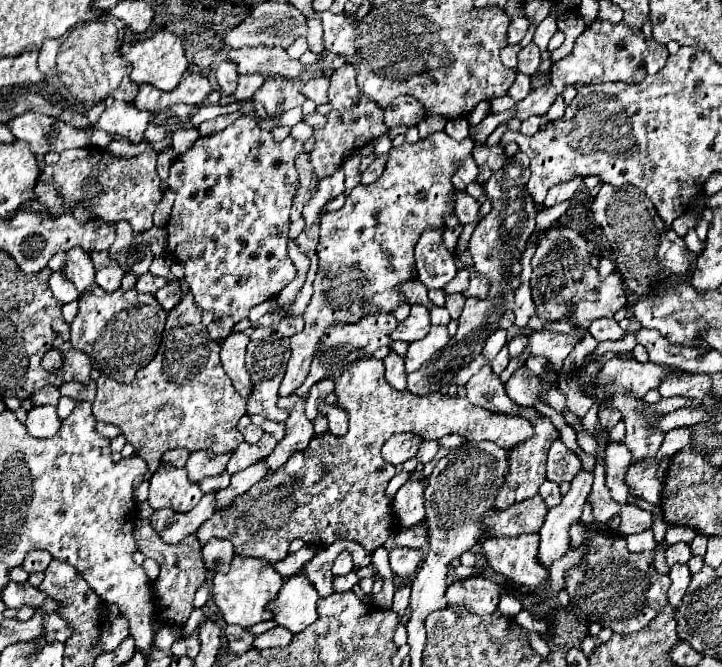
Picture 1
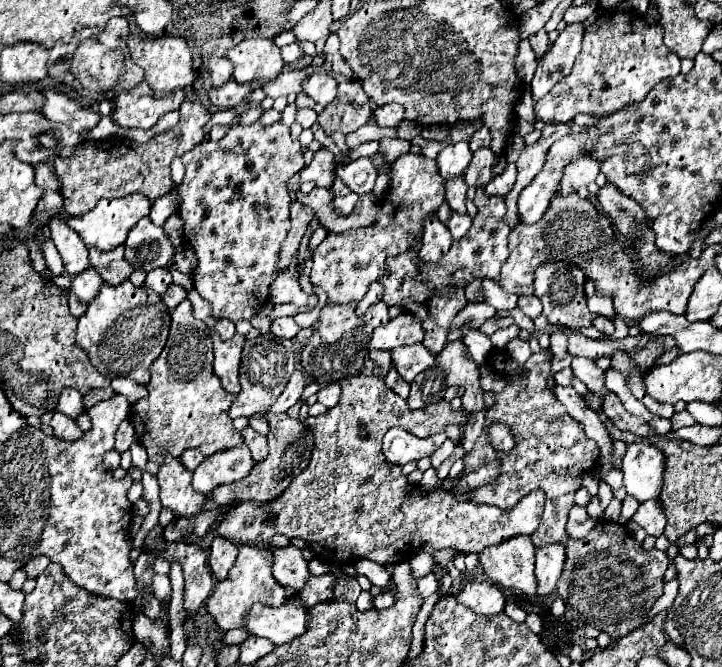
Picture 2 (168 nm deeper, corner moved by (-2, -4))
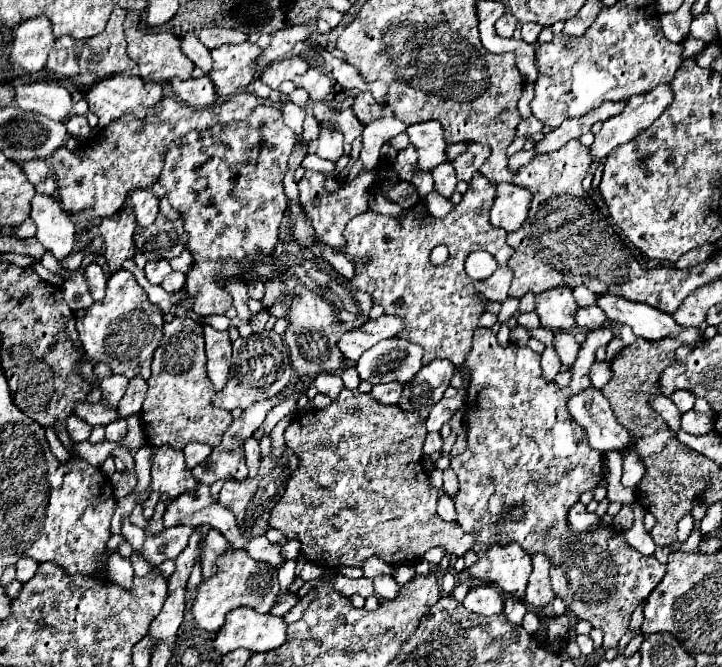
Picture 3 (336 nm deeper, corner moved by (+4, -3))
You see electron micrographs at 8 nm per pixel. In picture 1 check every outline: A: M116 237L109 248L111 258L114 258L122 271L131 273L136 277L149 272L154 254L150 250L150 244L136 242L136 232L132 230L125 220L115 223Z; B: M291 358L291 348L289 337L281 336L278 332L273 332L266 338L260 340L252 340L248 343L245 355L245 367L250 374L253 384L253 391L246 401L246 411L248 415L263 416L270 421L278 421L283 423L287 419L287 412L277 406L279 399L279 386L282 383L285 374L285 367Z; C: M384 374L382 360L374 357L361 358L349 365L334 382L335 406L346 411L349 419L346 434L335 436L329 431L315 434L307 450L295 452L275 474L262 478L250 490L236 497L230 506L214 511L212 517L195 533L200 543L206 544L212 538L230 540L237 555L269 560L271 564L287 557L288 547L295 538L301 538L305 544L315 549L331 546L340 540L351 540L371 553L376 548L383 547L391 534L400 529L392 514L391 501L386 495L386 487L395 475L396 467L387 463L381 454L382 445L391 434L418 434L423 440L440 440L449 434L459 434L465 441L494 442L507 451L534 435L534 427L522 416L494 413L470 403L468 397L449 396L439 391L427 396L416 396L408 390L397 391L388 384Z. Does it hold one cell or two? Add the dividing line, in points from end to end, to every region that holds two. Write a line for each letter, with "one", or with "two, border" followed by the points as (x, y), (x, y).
A: one
B: one
C: one

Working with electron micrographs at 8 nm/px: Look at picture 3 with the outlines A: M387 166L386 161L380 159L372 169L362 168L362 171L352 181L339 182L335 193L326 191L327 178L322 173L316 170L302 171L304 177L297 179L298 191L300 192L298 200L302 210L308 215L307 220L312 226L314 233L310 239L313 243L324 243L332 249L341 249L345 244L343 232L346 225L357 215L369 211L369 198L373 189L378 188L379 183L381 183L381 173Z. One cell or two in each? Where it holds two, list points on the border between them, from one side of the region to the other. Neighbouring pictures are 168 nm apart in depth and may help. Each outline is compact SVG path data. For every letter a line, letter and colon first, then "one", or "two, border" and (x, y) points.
A: one

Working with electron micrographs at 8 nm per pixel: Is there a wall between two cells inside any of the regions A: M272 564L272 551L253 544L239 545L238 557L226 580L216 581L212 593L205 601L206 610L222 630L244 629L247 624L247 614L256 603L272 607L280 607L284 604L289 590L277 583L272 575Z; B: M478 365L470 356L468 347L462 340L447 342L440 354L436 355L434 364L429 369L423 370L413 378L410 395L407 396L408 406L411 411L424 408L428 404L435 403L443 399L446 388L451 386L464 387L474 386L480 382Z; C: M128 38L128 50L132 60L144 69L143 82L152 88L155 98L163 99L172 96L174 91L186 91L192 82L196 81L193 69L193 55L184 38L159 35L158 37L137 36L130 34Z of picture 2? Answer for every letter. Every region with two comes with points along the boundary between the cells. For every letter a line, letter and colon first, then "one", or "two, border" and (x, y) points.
A: one
B: one
C: one

